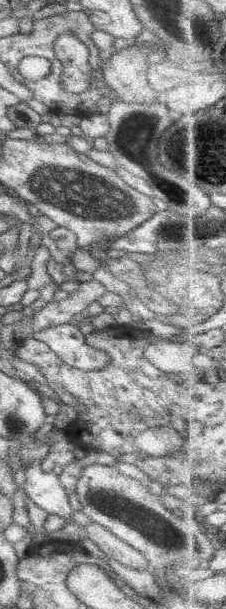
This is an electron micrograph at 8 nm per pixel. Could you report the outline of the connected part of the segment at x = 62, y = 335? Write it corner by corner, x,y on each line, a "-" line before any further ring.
73,322
45,327
32,333
32,337
44,343
64,365
74,369
84,371
104,369
108,363
104,352
84,343
85,336

